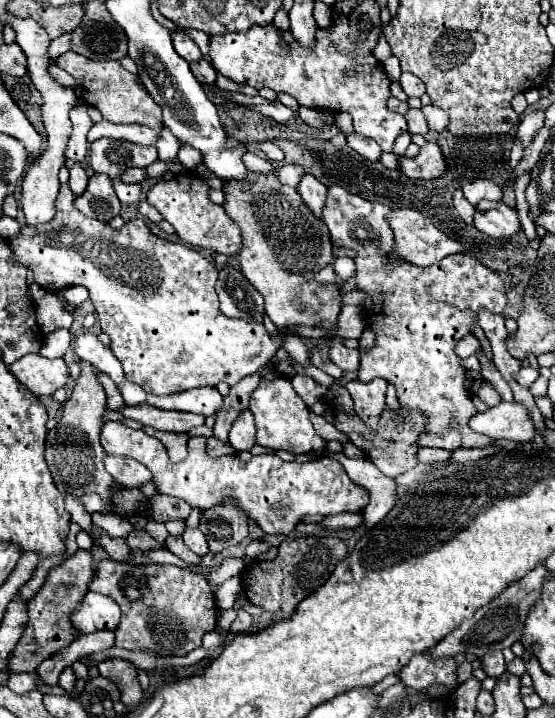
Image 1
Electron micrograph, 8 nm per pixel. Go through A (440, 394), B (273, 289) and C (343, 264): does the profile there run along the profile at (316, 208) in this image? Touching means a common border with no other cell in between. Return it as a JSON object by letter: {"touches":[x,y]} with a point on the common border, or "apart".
{"A":{"touches":[325,203]},"B":{"touches":[306,205]},"C":"apart"}

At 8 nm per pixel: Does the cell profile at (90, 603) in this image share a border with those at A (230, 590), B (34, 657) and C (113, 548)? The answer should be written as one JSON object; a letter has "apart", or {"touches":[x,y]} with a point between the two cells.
{"A":"apart","B":{"touches":[74,611]},"C":"apart"}

